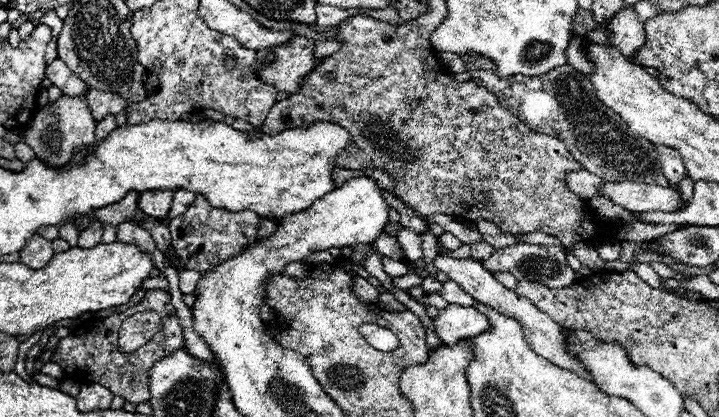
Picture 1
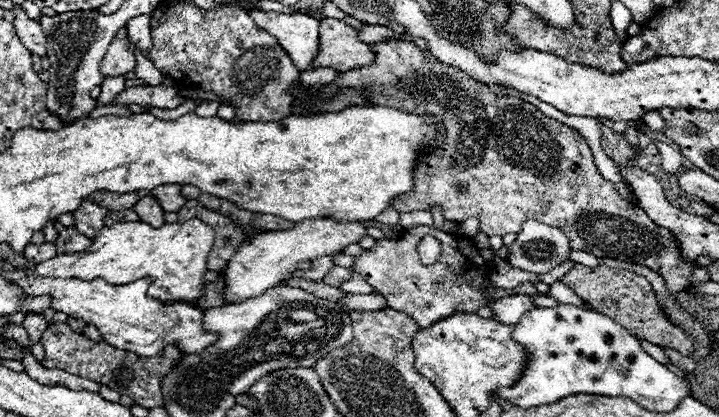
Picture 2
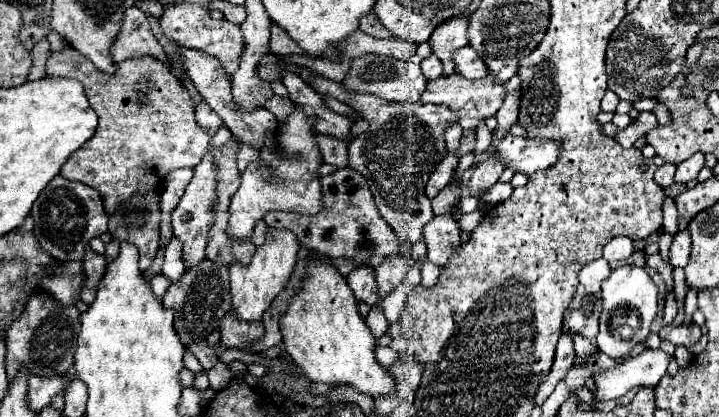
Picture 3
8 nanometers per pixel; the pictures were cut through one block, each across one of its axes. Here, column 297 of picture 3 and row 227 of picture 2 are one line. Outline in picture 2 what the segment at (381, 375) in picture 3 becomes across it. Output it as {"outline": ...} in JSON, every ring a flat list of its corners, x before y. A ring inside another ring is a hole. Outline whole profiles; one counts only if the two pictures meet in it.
{"outline":[[314,218,296,224,290,230,262,232,246,240,238,252,230,258,224,276,226,276,226,298,228,302,242,302,264,294,268,288,282,284,294,270,298,262,316,260,326,254,344,250,348,244,360,242,366,236,366,228,360,222,334,222,330,218]]}

